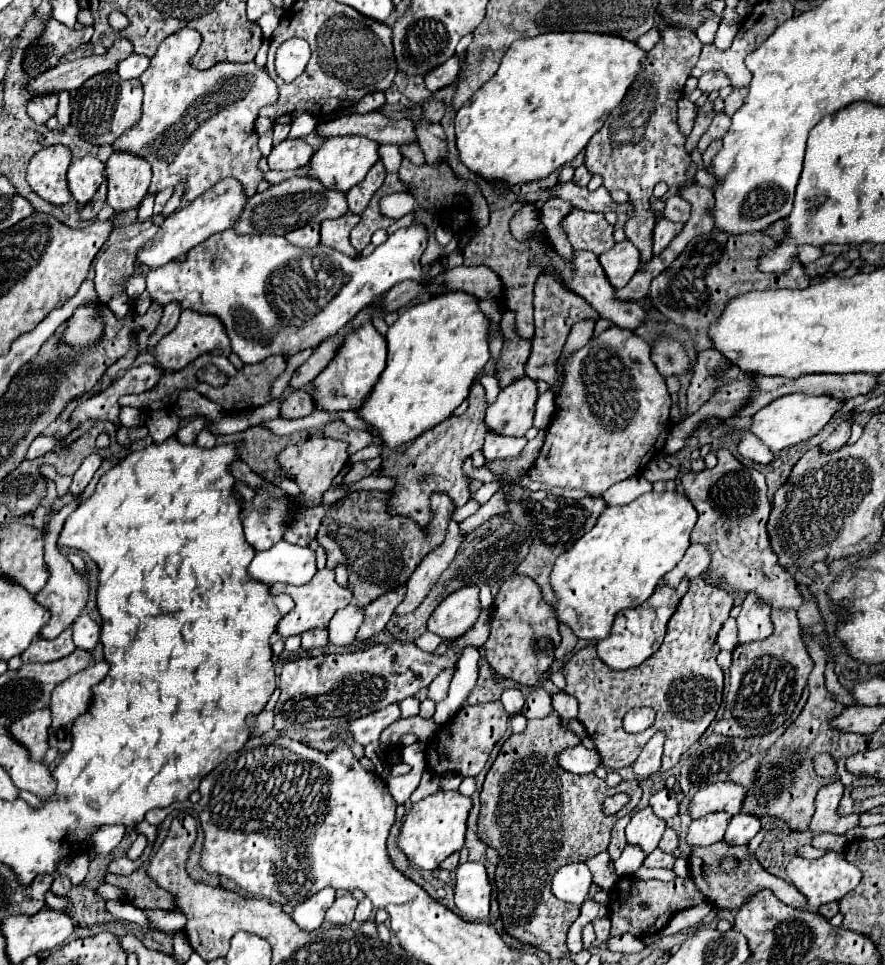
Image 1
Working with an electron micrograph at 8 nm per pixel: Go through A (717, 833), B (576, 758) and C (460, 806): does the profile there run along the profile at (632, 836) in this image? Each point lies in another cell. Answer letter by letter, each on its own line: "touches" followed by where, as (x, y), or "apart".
A: apart
B: apart
C: apart

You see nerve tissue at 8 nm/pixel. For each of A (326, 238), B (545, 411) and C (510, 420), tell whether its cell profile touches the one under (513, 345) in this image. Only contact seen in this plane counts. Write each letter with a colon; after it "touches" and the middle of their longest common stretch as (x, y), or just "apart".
A: apart
B: apart
C: touches (512, 381)

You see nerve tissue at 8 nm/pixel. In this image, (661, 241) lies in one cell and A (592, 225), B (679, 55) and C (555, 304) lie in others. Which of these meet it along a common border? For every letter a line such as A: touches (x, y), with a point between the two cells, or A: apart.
A: apart
B: touches (652, 235)
C: apart

